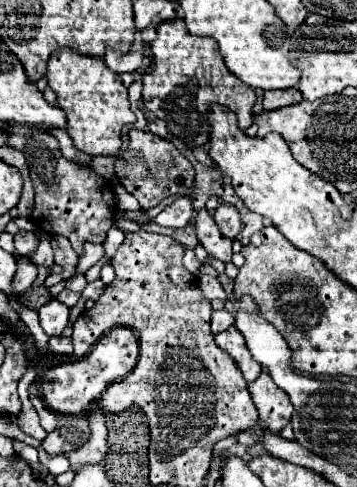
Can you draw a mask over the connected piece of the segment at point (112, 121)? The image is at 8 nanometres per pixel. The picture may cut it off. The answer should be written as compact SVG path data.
M60 49L50 59L46 79L48 79L48 87L58 95L56 105L66 113L66 127L64 129L72 137L74 147L92 155L92 157L96 157L96 155L116 157L122 147L122 129L136 121L136 117L130 109L128 89L124 87L120 75L110 71L100 57L78 57L78 53L70 51L70 49Z

